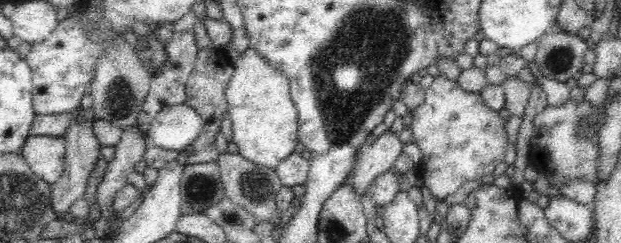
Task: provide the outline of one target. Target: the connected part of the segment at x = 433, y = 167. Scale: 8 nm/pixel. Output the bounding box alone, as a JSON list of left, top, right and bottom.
[411,75,508,201]

